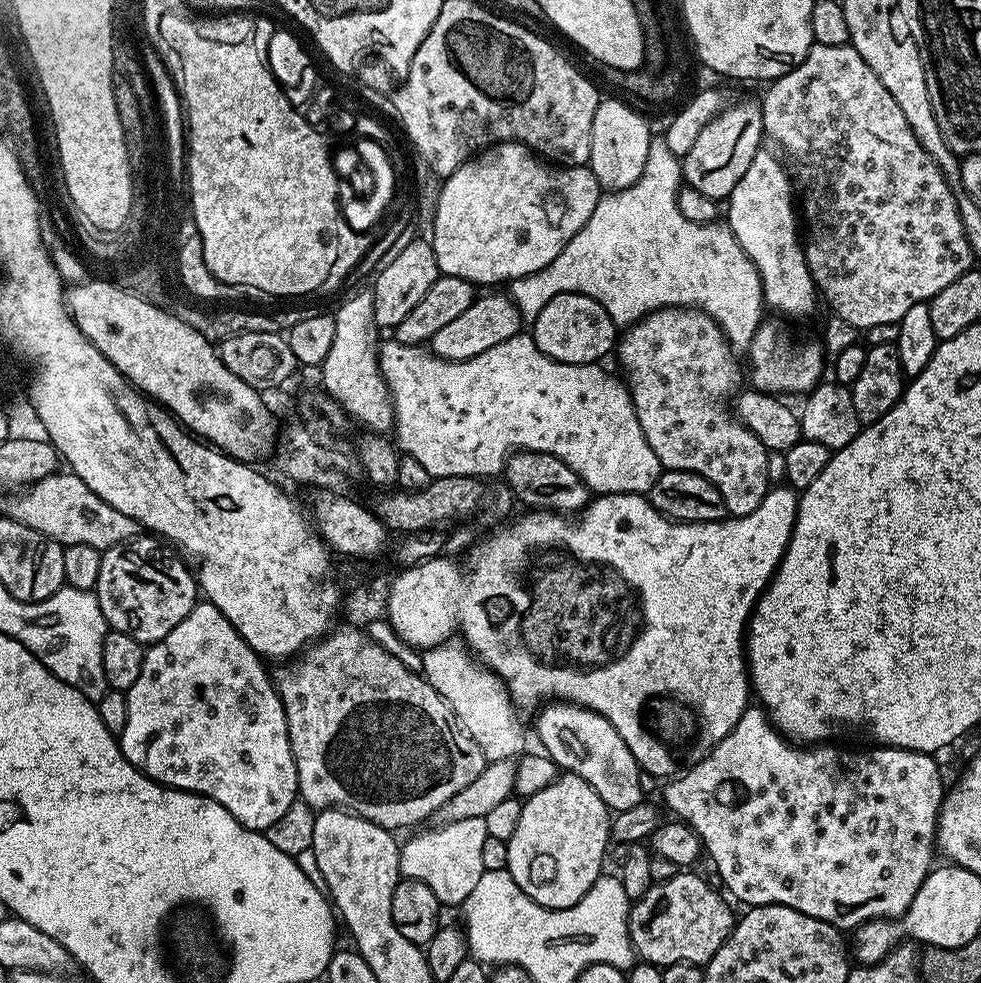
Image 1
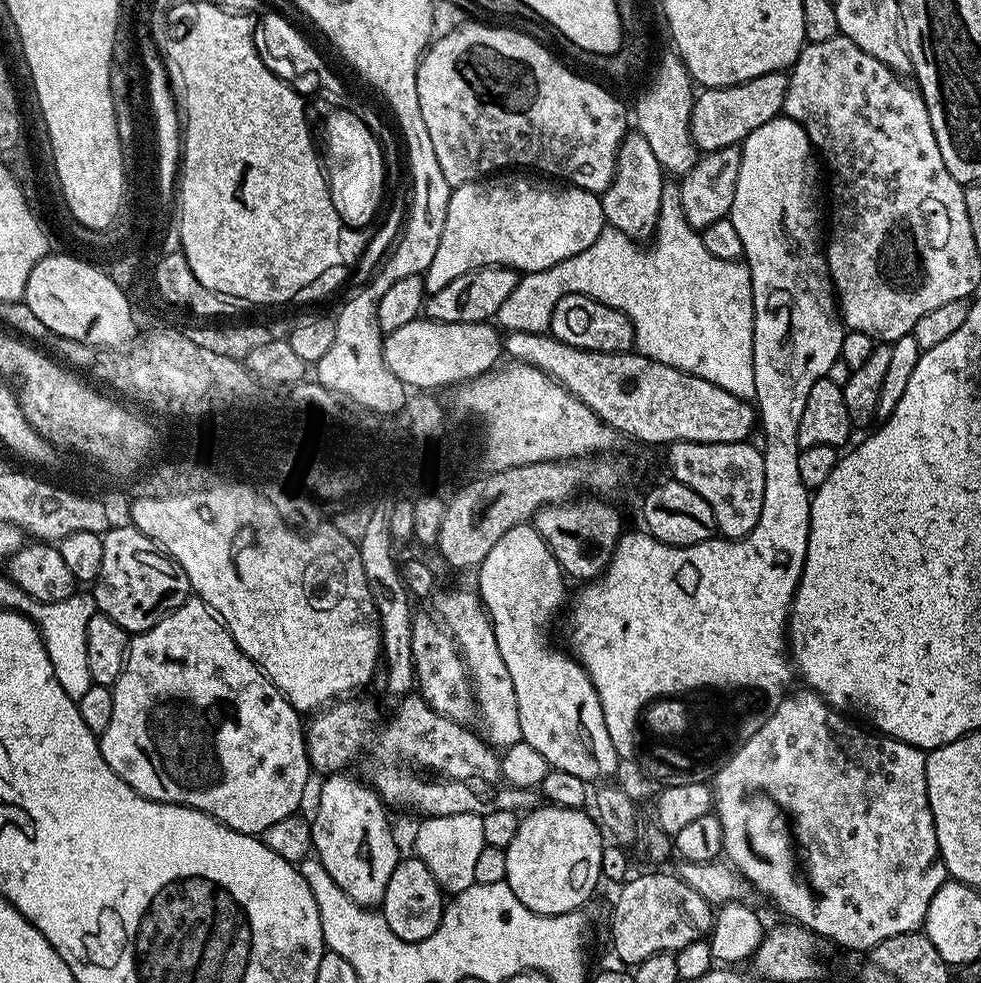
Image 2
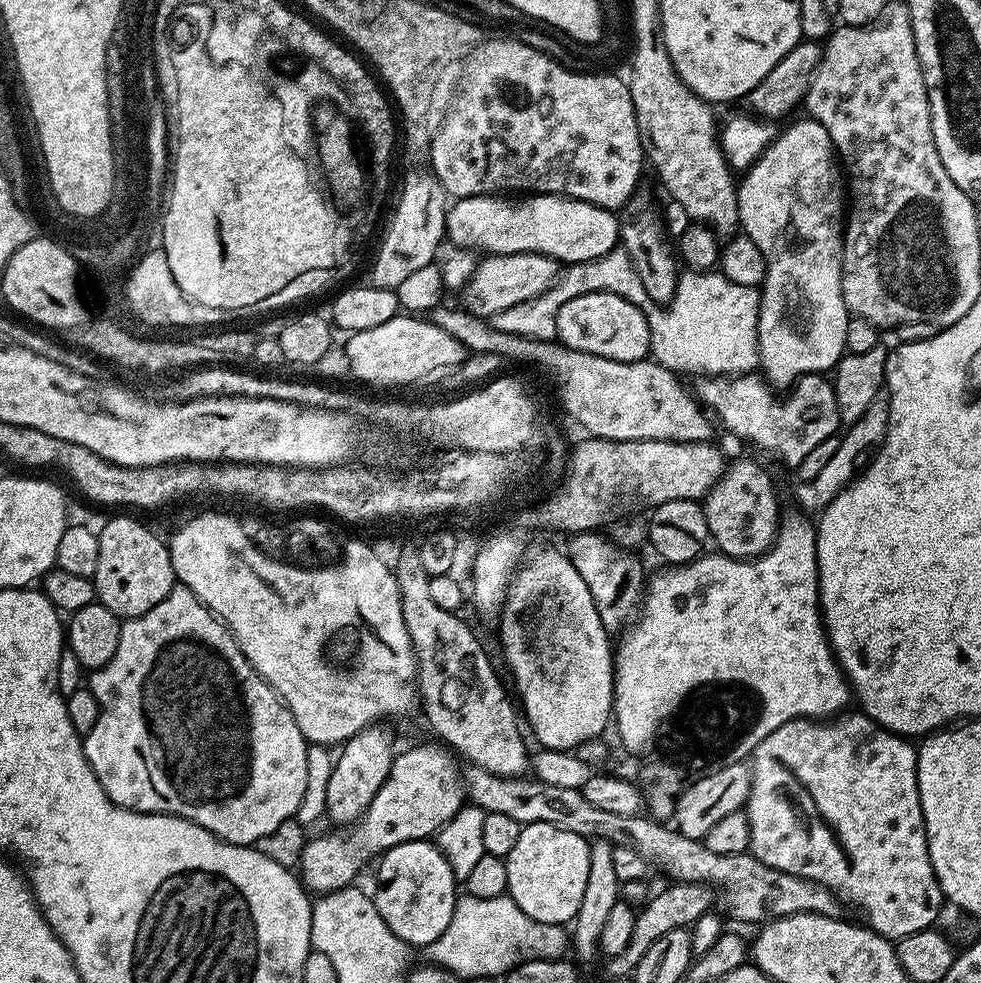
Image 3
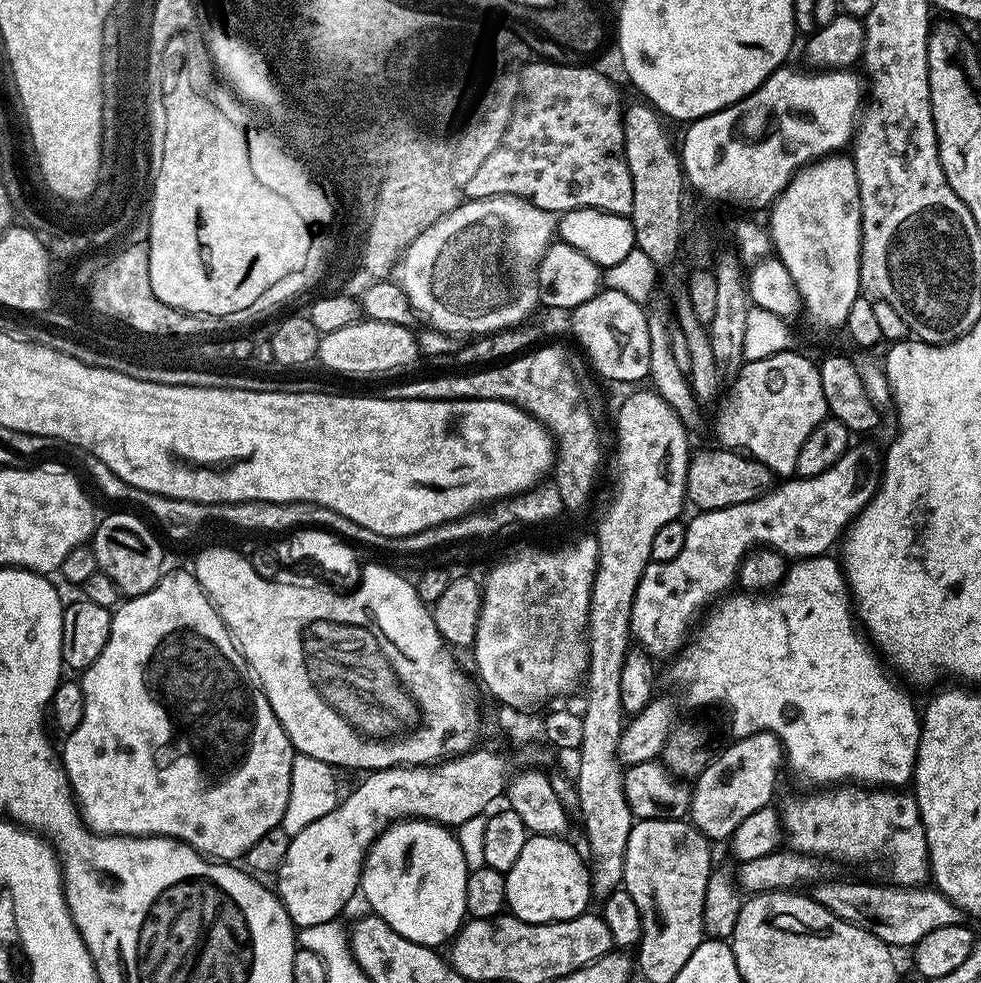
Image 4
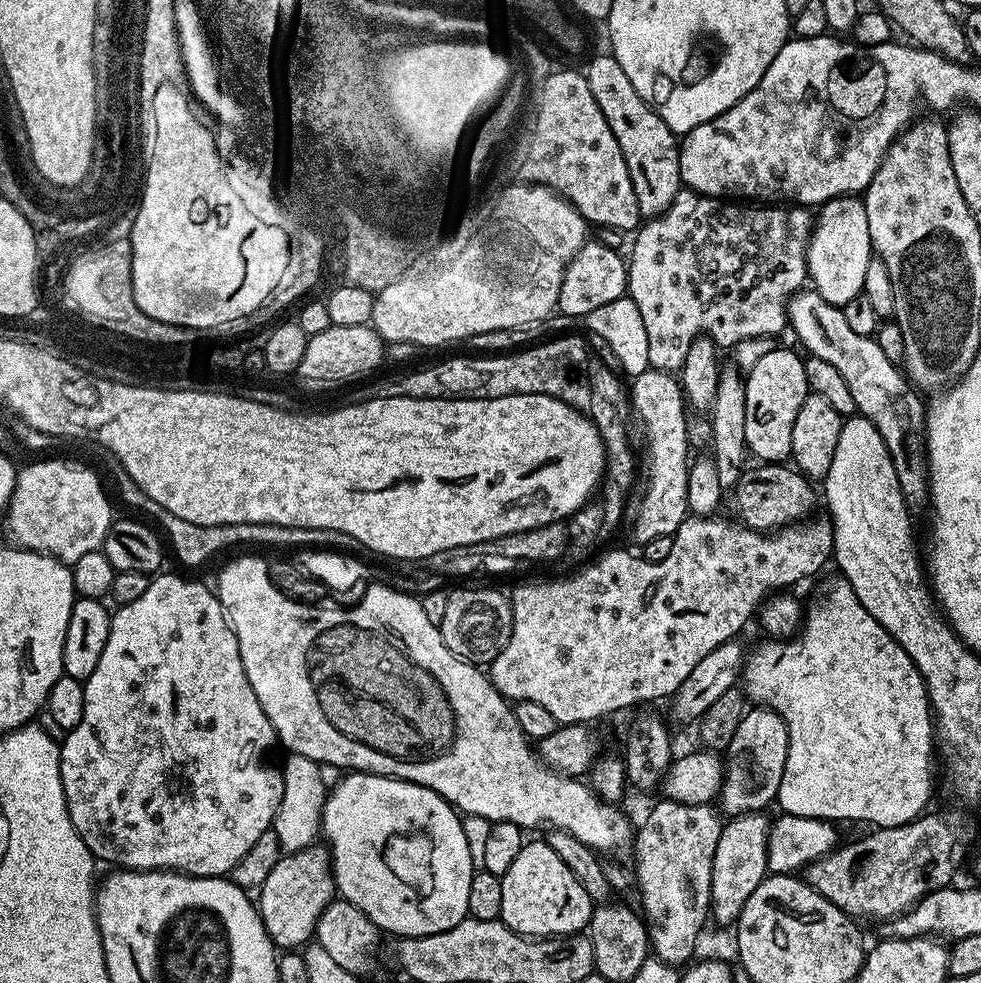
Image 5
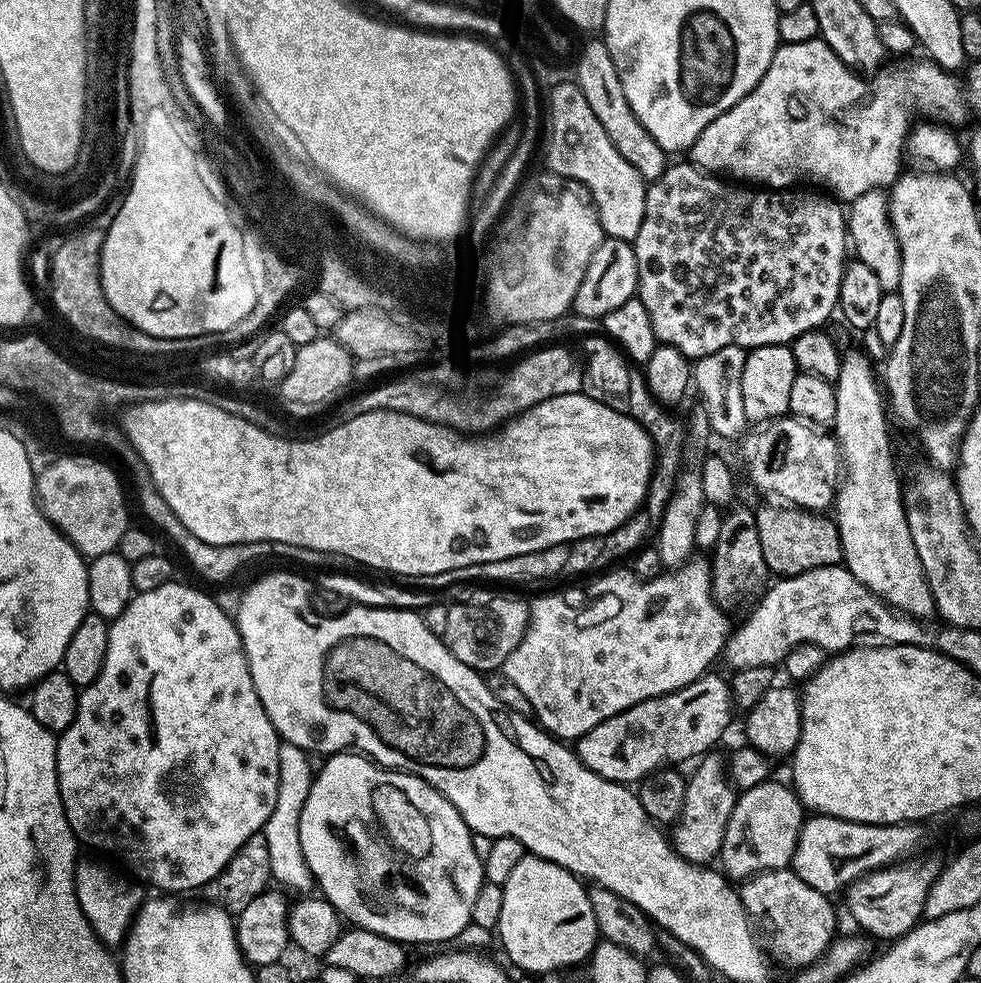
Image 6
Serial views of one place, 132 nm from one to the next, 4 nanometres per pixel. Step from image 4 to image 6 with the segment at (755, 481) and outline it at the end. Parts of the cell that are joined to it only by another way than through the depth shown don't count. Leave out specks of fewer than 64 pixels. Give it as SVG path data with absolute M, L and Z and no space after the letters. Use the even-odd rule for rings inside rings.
M795 506L780 507L784 508L755 509L758 538L762 538L762 554L769 573L780 578L797 576L806 570L843 561L842 542L831 515Z

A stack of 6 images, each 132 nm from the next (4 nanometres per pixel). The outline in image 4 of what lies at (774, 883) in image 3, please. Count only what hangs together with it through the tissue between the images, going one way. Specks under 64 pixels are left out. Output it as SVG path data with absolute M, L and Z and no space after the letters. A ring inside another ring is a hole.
M825 878L818 884L811 885L810 895L830 914L842 918L842 922L850 922L850 926L858 926L874 938L882 938L893 949L911 949L930 930L938 930L938 926L950 926L959 924L962 913L950 898L946 898L932 886L921 886L918 888L902 888L885 884L863 884L860 880L832 880Z

